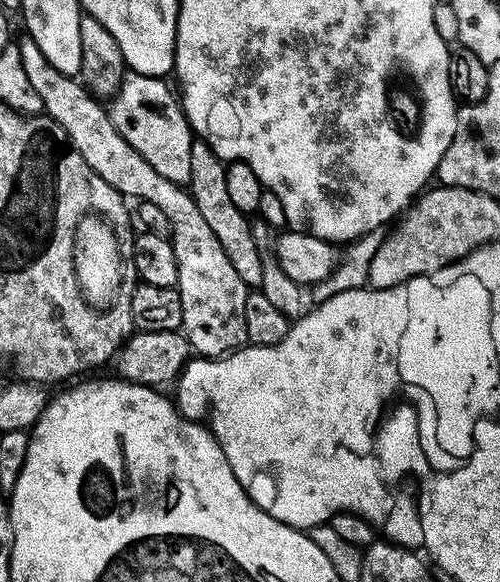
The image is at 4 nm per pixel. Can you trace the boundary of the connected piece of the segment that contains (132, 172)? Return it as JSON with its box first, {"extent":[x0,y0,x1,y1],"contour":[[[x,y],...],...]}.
{"extent":[16,36,248,358],"contour":[[[22,36],[22,39],[17,39],[16,45],[24,72],[28,80],[32,80],[32,88],[36,88],[36,93],[40,95],[43,111],[64,128],[76,152],[84,156],[84,164],[88,164],[88,168],[92,168],[127,199],[151,201],[168,216],[168,223],[171,224],[169,239],[174,243],[178,265],[176,289],[183,305],[180,330],[189,340],[191,351],[203,358],[220,358],[241,350],[247,345],[244,304],[248,288],[244,280],[240,280],[236,268],[232,268],[224,248],[220,248],[220,240],[216,240],[212,228],[208,228],[189,191],[160,176],[116,130],[107,114],[107,107],[77,77],[52,68],[44,52],[40,52],[40,44],[36,44],[36,40]]]}

